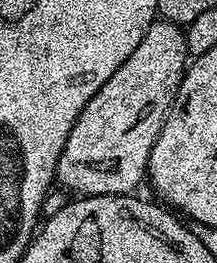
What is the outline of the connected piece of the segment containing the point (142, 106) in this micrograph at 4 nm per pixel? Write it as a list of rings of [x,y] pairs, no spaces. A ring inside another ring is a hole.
[[[154,20],[139,40],[139,48],[115,68],[115,76],[79,112],[57,161],[56,181],[77,196],[133,194],[146,177],[151,148],[173,107],[186,69],[184,29],[175,22]]]

